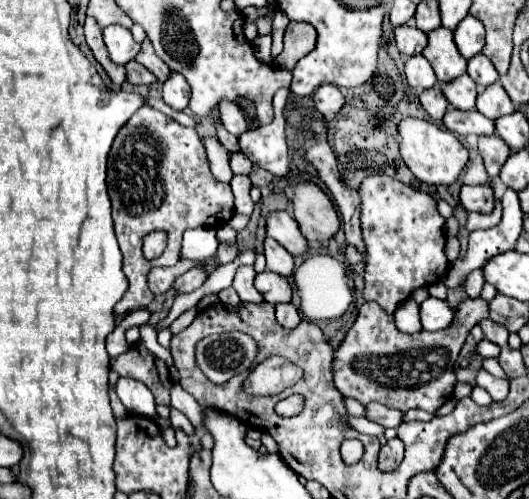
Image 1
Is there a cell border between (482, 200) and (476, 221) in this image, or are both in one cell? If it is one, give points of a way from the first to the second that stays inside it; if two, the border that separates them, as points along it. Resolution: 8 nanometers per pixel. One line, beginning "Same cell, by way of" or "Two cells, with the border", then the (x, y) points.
Two cells, with the border (469, 213), (492, 213), (493, 209), (495, 208), (495, 203), (497, 203), (498, 201)

